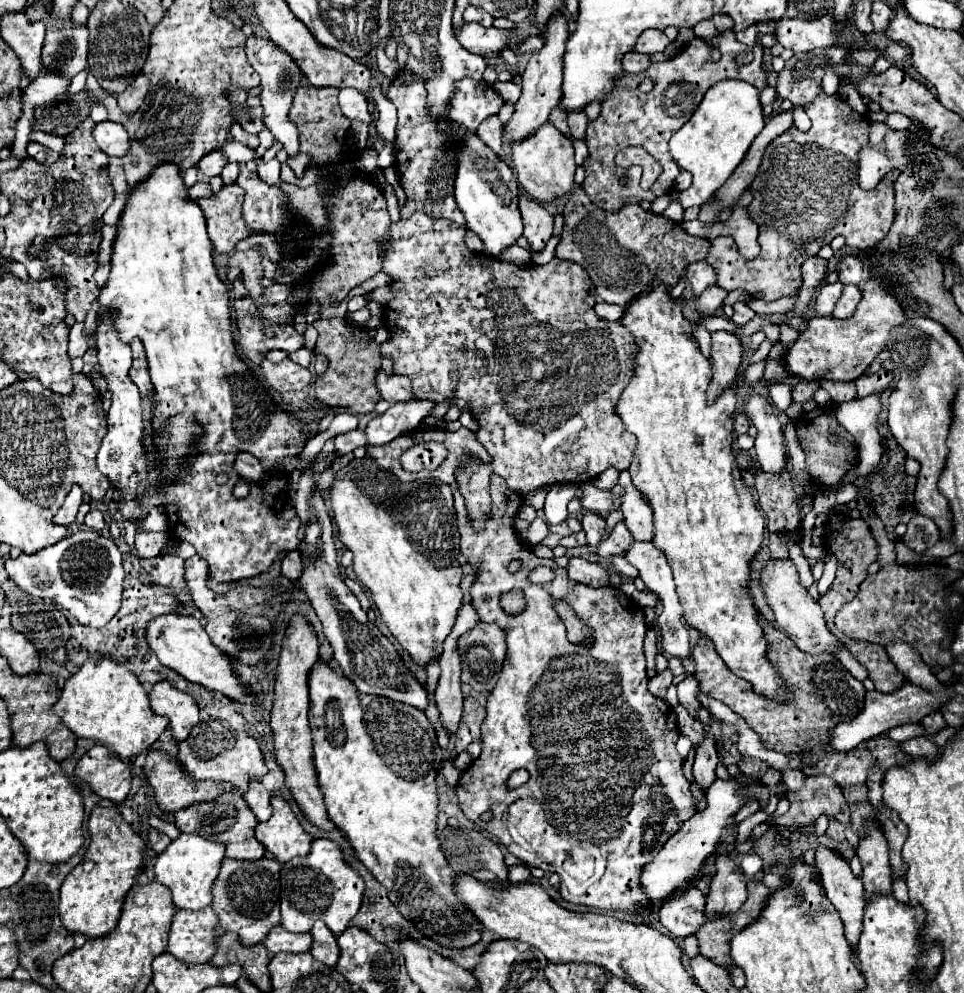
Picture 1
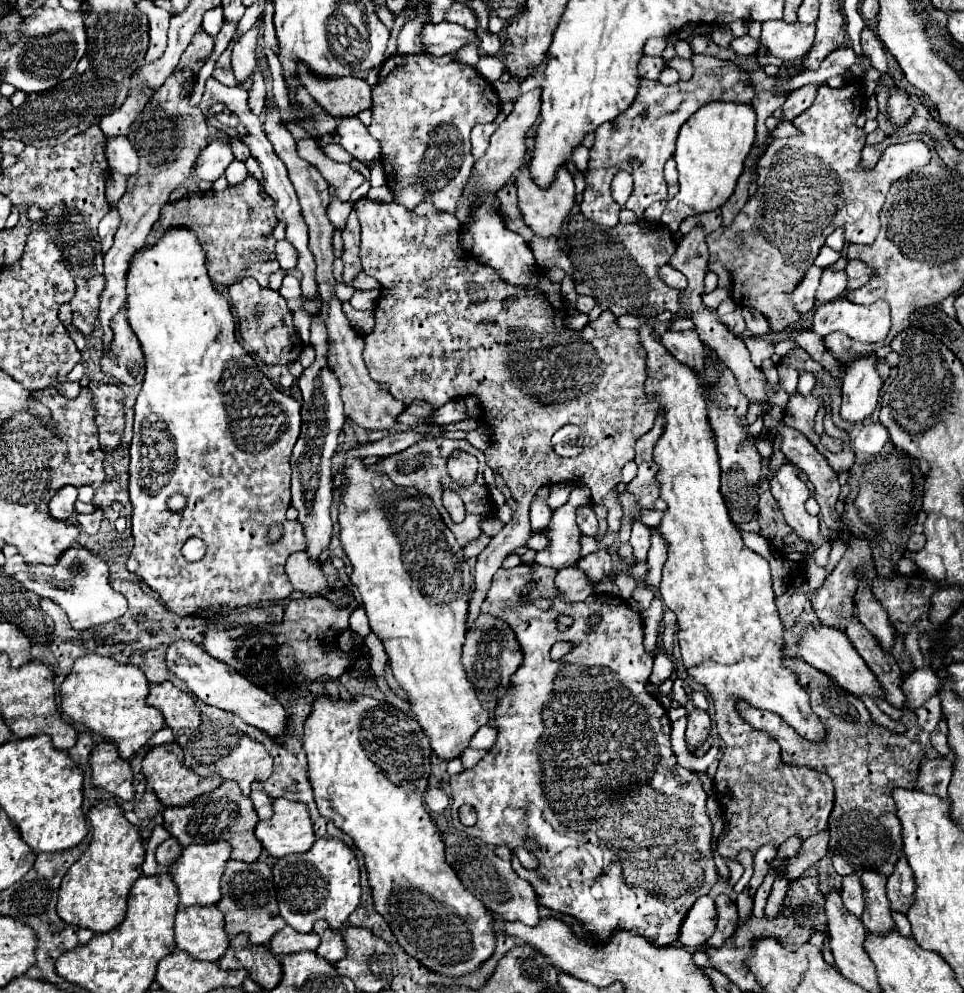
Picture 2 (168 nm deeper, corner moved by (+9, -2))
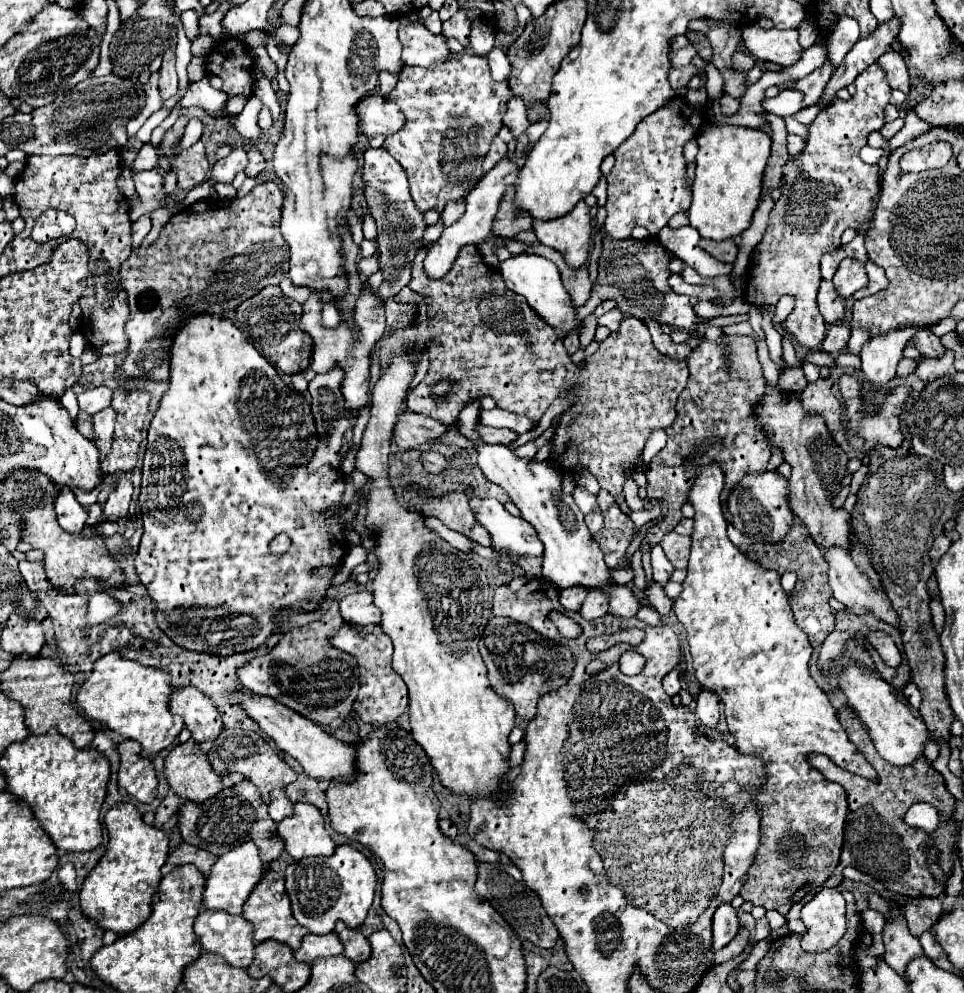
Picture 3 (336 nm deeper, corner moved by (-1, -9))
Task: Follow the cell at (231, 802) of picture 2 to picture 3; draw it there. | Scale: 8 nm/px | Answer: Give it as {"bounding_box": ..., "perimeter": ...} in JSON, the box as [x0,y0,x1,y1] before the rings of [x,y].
{"bounding_box":[178,780,284,864],"perimeter":[[[246,780],[222,790],[218,796],[210,798],[204,804],[184,802],[178,810],[178,828],[186,844],[212,852],[216,856],[232,850],[246,840],[252,840],[258,846],[264,864],[276,860],[284,850],[284,842],[276,834],[276,824],[268,816],[268,806],[260,798],[260,790],[256,790],[256,786]]]}

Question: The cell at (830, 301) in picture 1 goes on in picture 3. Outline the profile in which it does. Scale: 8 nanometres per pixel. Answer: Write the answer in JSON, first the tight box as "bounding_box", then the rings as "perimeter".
{"bounding_box":[832,258,868,300],"perimeter":[[[844,258],[832,278],[832,284],[840,298],[844,298],[844,300],[852,298],[852,294],[856,290],[860,290],[868,284],[868,274],[864,270],[864,264],[854,258]]]}

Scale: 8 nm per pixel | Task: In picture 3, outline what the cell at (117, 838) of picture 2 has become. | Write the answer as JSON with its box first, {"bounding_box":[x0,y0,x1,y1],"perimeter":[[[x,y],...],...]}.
{"bounding_box":[80,804,168,934],"perimeter":[[[116,804],[110,808],[104,816],[104,824],[110,840],[104,856],[82,884],[80,908],[84,916],[96,920],[104,930],[130,934],[150,916],[152,894],[162,878],[160,868],[168,858],[168,836],[144,824],[142,814],[132,804]]]}

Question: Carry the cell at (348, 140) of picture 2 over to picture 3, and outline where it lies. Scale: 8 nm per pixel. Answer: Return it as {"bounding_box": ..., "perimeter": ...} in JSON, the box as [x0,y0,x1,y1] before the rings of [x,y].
{"bounding_box":[364,148,426,300],"perimeter":[[[366,148],[364,150],[364,196],[368,200],[370,214],[376,218],[378,226],[378,248],[380,248],[380,270],[384,272],[384,284],[378,290],[380,300],[388,300],[398,294],[410,280],[410,262],[416,250],[422,246],[422,230],[426,222],[422,220],[422,212],[416,210],[404,168],[388,154],[386,148]]]}

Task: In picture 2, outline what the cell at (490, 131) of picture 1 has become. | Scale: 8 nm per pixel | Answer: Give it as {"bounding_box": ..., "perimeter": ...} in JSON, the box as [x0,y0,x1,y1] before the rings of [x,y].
{"bounding_box":[472,123,498,159],"perimeter":[[[486,123],[486,125],[476,125],[472,129],[472,155],[474,159],[480,159],[490,143],[492,133],[498,129],[496,123]]]}

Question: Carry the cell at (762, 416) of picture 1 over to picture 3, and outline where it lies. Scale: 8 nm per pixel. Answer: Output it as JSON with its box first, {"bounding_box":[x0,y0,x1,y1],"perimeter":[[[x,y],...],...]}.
{"bounding_box":[820,546,898,626],"perimeter":[[[820,546],[820,550],[822,550],[824,560],[828,562],[828,578],[830,578],[828,584],[830,584],[832,592],[834,592],[834,598],[836,598],[838,602],[842,602],[846,608],[854,610],[856,614],[872,612],[878,620],[888,622],[888,624],[892,624],[892,626],[898,626],[898,616],[896,616],[896,612],[894,612],[894,608],[892,608],[888,596],[886,596],[884,592],[876,592],[876,590],[872,588],[872,584],[868,582],[868,578],[854,566],[850,554],[844,552],[844,548],[824,548],[824,546]]]}

